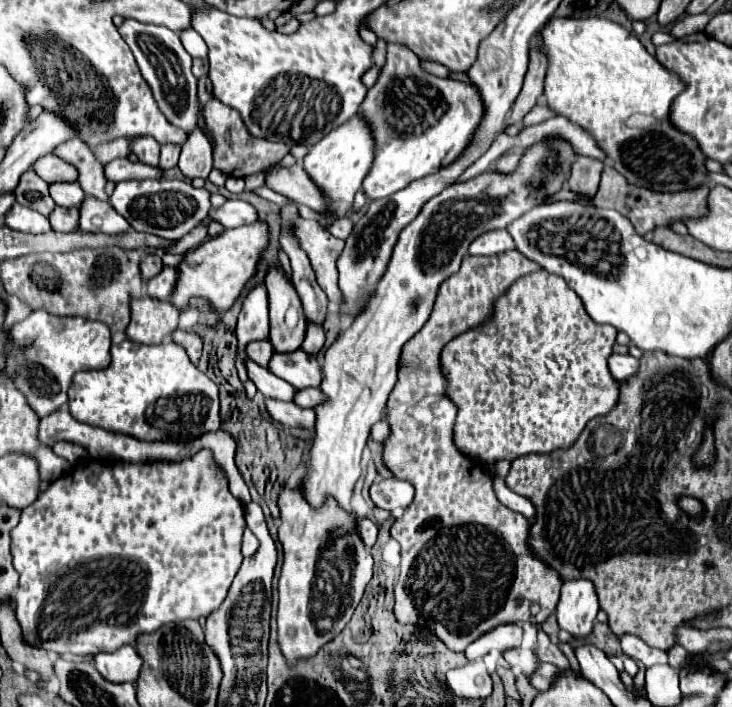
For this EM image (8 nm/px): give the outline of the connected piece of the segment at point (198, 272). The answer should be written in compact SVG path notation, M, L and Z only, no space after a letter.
M255 221L251 225L225 229L215 239L211 237L203 241L195 251L189 251L185 261L179 265L181 277L171 297L171 303L175 303L179 311L185 311L191 297L203 297L209 299L215 309L227 311L241 295L245 285L251 281L251 277L255 277L257 263L269 245L269 239L269 225L263 221Z

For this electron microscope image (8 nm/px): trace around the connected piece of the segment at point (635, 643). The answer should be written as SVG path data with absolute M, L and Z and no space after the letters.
M623 635L621 637L621 647L623 647L623 653L633 657L633 659L639 659L641 663L645 663L645 667L651 667L651 665L657 665L657 663L667 663L667 653L659 651L657 649L651 649L647 643L643 643L637 635Z

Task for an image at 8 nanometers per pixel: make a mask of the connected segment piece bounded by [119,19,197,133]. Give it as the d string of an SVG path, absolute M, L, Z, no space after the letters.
M125 19L119 27L119 35L131 47L161 111L173 125L189 133L197 125L197 79L191 73L191 55L183 49L179 35L167 27L147 25L135 19Z

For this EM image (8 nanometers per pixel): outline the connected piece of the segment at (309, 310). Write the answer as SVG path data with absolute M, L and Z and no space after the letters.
M287 203L281 209L281 249L287 253L287 257L291 259L291 267L293 267L293 285L301 297L303 309L305 309L305 317L307 321L315 321L315 323L323 323L323 317L327 313L327 295L323 293L323 289L317 283L315 271L311 267L311 261L307 257L307 253L301 249L299 239L293 231L293 223L295 219L299 219L299 209L297 203Z

